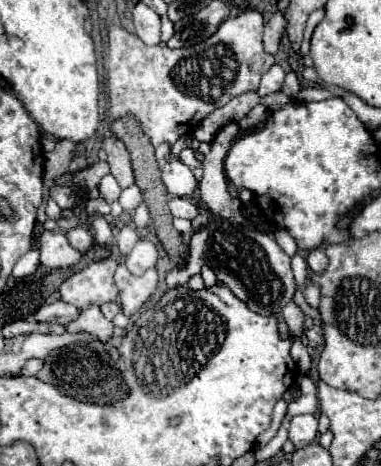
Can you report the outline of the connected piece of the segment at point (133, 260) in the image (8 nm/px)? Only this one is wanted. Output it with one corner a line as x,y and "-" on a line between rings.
139,239
137,245
133,247
131,255
127,257
125,265
133,275
141,275
149,267
155,267
157,263
157,249
149,239

